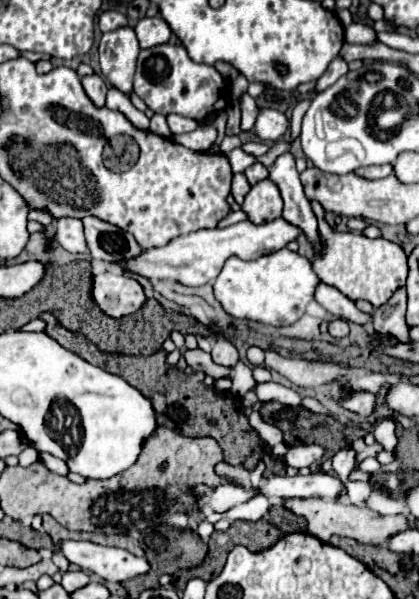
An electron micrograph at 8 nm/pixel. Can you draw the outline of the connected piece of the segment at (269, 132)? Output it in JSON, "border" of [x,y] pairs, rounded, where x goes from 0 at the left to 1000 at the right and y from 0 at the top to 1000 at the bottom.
{"border":[[[621,182],[611,205],[606,205],[606,222],[625,235],[663,235],[687,215],[687,199],[673,185],[663,182]]]}

